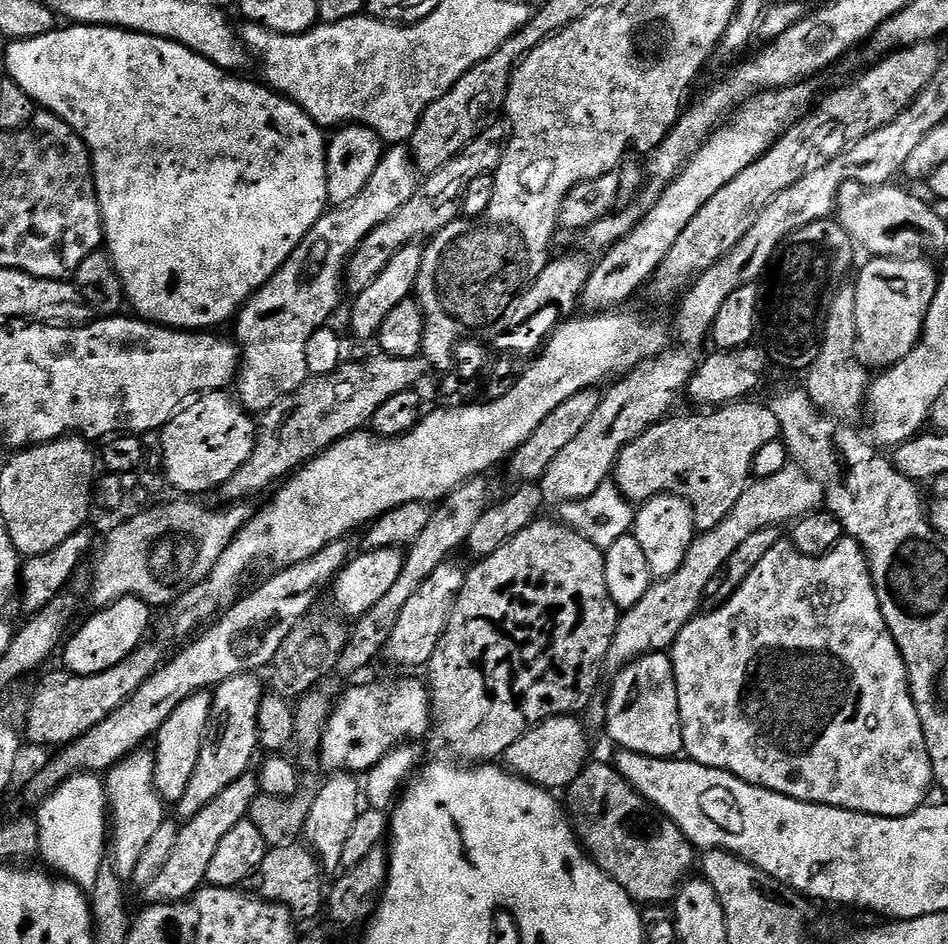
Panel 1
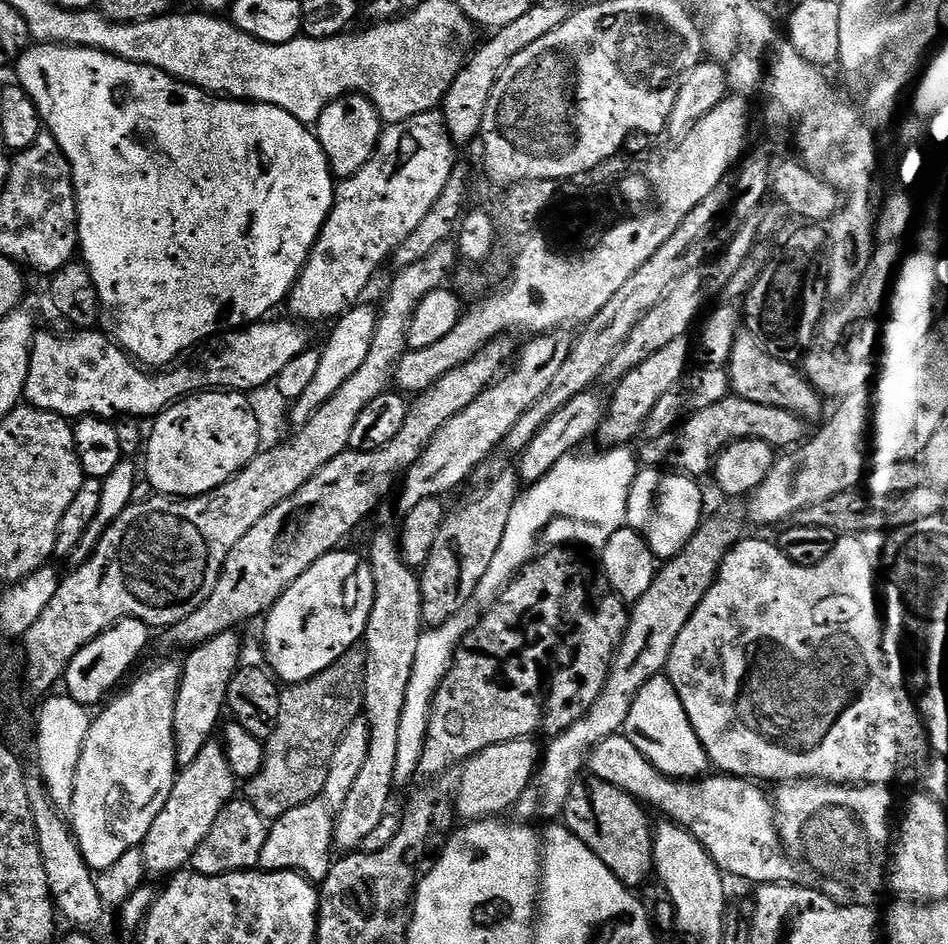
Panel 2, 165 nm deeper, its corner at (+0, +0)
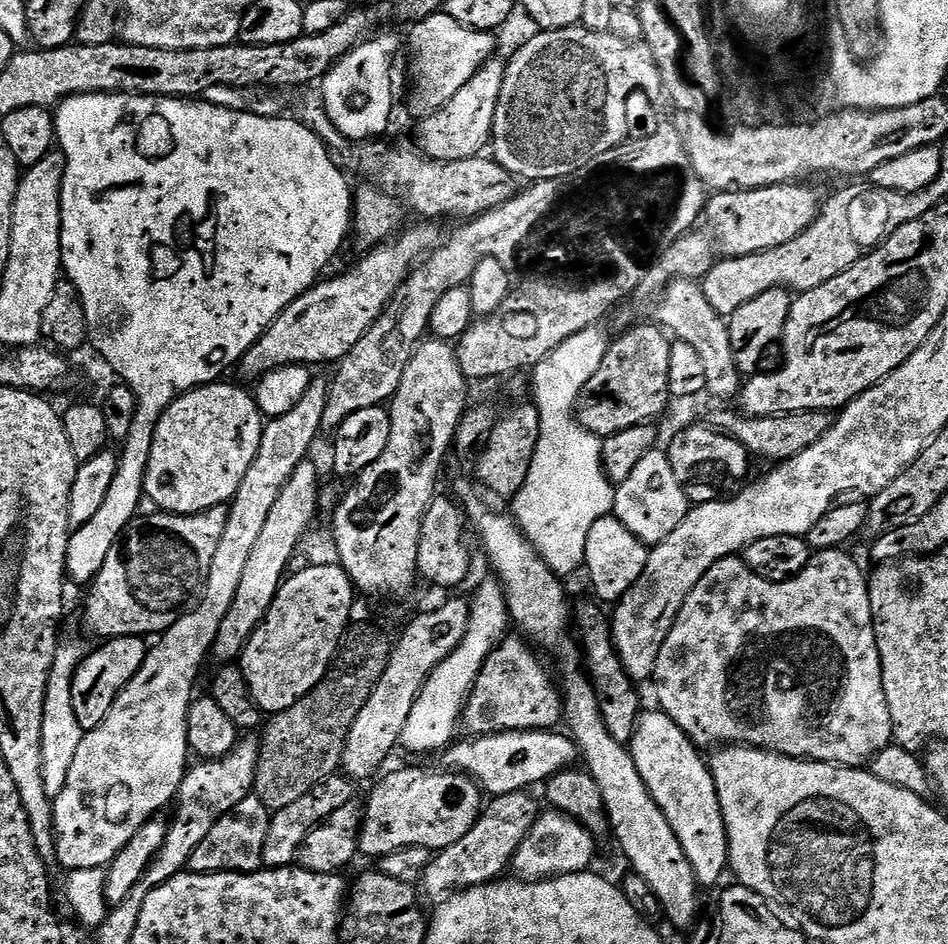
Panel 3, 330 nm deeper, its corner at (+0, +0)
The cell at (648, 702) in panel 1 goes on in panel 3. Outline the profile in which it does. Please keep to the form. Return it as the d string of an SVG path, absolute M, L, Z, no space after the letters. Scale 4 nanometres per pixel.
M646 712L637 719L630 741L636 769L638 774L642 774L642 782L646 782L648 793L662 814L666 814L666 822L670 822L670 830L674 830L686 854L686 862L690 862L690 870L694 870L697 885L701 889L712 888L730 868L728 831L718 802L712 769L705 757L704 760L700 757L701 749L665 712Z

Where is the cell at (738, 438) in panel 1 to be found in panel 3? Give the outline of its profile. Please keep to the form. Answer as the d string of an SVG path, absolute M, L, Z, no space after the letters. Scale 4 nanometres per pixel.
M822 410L784 412L780 416L746 416L736 412L718 413L714 421L715 427L743 444L753 457L761 456L764 460L772 460L771 462L789 460L802 454L802 450L809 446L814 446L814 442L818 442L818 438L822 438L822 434L830 430L834 419L831 411Z

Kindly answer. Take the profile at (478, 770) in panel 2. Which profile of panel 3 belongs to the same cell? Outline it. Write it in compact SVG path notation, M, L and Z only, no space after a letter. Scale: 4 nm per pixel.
M428 768L385 771L371 785L373 788L368 796L368 804L363 805L364 821L360 827L359 850L361 857L379 858L401 852L404 848L439 850L454 846L454 842L470 834L482 811L482 789L475 780L460 772L439 771L431 772Z

